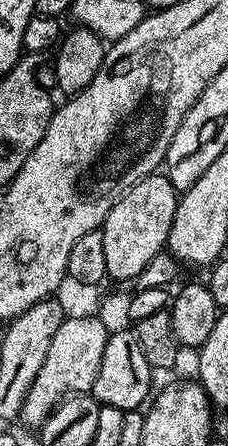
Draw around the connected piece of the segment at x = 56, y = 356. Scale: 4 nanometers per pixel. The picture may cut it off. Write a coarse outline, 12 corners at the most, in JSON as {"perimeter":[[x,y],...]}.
{"perimeter":[[60,324],[20,422],[41,428],[63,398],[93,391],[108,329]]}

